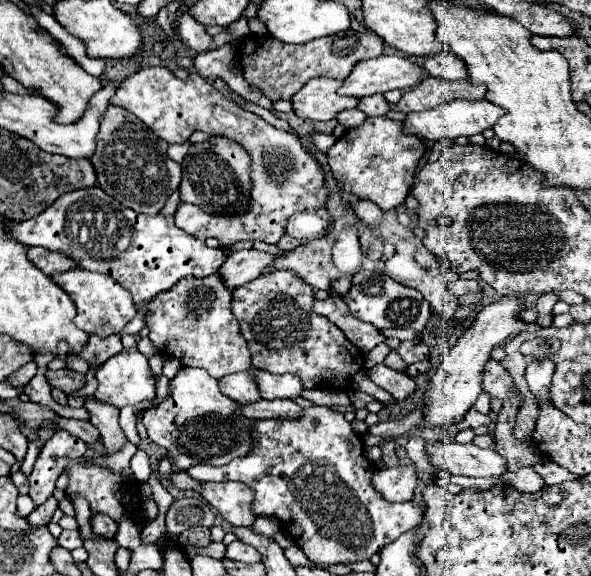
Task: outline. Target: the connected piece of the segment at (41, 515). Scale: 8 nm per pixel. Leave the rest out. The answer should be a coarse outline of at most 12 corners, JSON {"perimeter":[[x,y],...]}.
{"perimeter":[[51,496],[41,508],[35,508],[27,522],[33,528],[47,526],[59,502]]}

